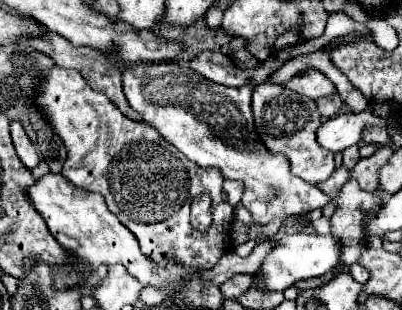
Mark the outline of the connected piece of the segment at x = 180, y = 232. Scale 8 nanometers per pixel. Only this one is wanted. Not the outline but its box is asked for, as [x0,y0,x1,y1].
[36,67,234,269]

